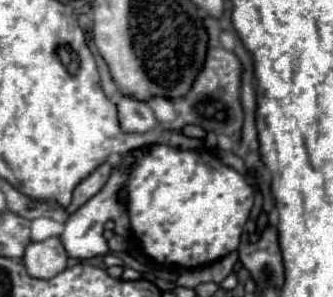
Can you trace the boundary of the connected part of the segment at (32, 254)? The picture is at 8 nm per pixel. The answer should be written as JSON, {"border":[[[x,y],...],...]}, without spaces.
{"border":[[[49,237],[39,243],[29,243],[23,261],[29,275],[37,279],[51,279],[67,267],[67,251],[57,237]]]}

